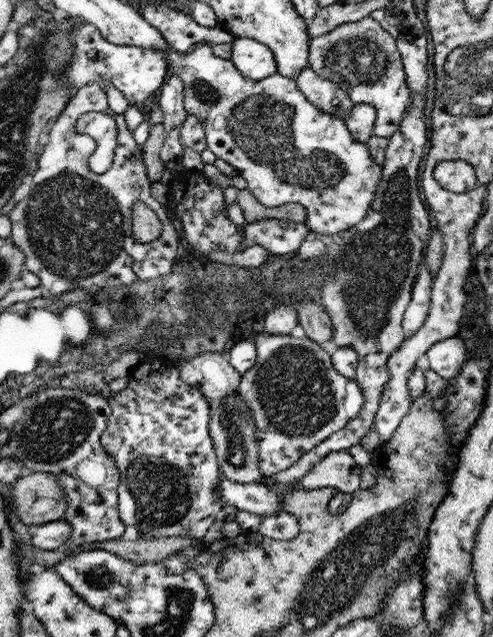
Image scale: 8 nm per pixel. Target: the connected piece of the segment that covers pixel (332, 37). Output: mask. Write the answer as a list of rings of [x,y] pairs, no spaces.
[[[368,16],[343,23],[321,36],[309,38],[307,65],[320,77],[332,80],[350,97],[353,104],[368,104],[376,110],[373,135],[389,138],[398,131],[406,108],[412,105],[402,55],[390,35],[374,18]]]

